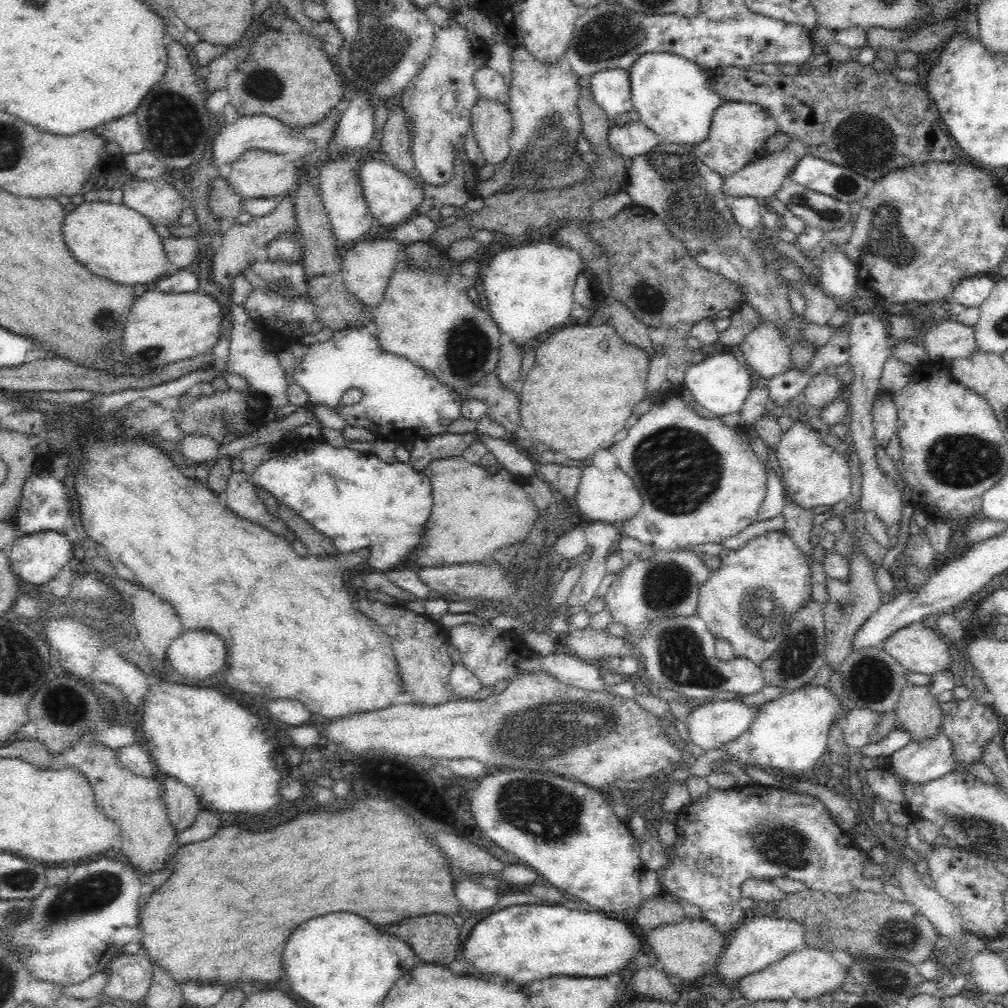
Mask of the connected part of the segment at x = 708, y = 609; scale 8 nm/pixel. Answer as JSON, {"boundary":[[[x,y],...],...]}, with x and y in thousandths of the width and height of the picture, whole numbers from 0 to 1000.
{"boundary":[[[757,527],[732,546],[722,545],[713,551],[715,561],[705,567],[701,578],[694,582],[690,609],[701,619],[709,634],[716,632],[726,640],[732,653],[740,653],[754,661],[779,636],[781,617],[805,594],[805,563],[800,550],[777,527]]]}

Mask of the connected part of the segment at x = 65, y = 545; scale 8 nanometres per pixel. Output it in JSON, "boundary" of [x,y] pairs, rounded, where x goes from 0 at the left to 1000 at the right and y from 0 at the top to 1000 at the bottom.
{"boundary":[[[45,526],[18,532],[10,544],[8,556],[10,564],[18,574],[28,577],[28,579],[39,580],[52,575],[74,551],[77,551],[77,548],[74,546],[73,540],[67,537],[64,529]]]}

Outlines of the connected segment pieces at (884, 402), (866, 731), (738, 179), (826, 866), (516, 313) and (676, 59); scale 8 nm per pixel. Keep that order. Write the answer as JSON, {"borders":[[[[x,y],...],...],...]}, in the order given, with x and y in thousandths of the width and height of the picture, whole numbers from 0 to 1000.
{"borders":[[[[871,389],[866,398],[867,433],[869,439],[880,444],[883,436],[889,431],[891,409],[883,390]]],[[[845,702],[837,710],[834,719],[837,723],[837,737],[843,746],[859,740],[864,734],[863,725],[870,720],[873,707],[861,702]]],[[[784,138],[776,149],[763,154],[756,153],[756,155],[743,161],[726,175],[719,176],[717,178],[716,191],[720,196],[746,194],[756,199],[765,198],[769,191],[774,188],[775,185],[780,182],[786,167],[790,165],[790,161],[800,153],[800,142]]],[[[749,777],[720,784],[705,782],[699,792],[686,795],[673,807],[672,832],[668,837],[670,850],[659,861],[658,885],[694,901],[697,911],[720,933],[741,908],[733,895],[737,891],[736,877],[744,871],[765,873],[776,869],[792,873],[805,883],[830,889],[845,889],[849,885],[879,887],[878,873],[859,870],[859,855],[864,854],[859,848],[860,840],[851,839],[846,830],[831,819],[817,797],[806,789],[784,787]]],[[[529,240],[492,250],[477,273],[477,304],[486,311],[496,329],[506,333],[508,340],[521,348],[528,336],[538,330],[542,331],[546,325],[554,324],[565,315],[565,309],[570,303],[568,288],[575,266],[578,264],[573,250],[556,242]]],[[[665,52],[636,55],[622,69],[628,109],[635,113],[635,120],[653,135],[655,142],[687,144],[696,141],[704,129],[708,109],[723,100],[704,90],[702,81],[709,73],[707,68],[696,67]]]]}

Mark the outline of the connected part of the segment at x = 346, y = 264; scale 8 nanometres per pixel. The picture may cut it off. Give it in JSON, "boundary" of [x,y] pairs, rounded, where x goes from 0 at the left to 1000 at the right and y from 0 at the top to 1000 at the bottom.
{"boundary":[[[361,236],[359,239],[342,246],[339,255],[340,279],[345,290],[348,290],[361,304],[371,306],[381,298],[381,291],[389,271],[393,269],[392,264],[399,256],[401,244],[389,237]]]}

